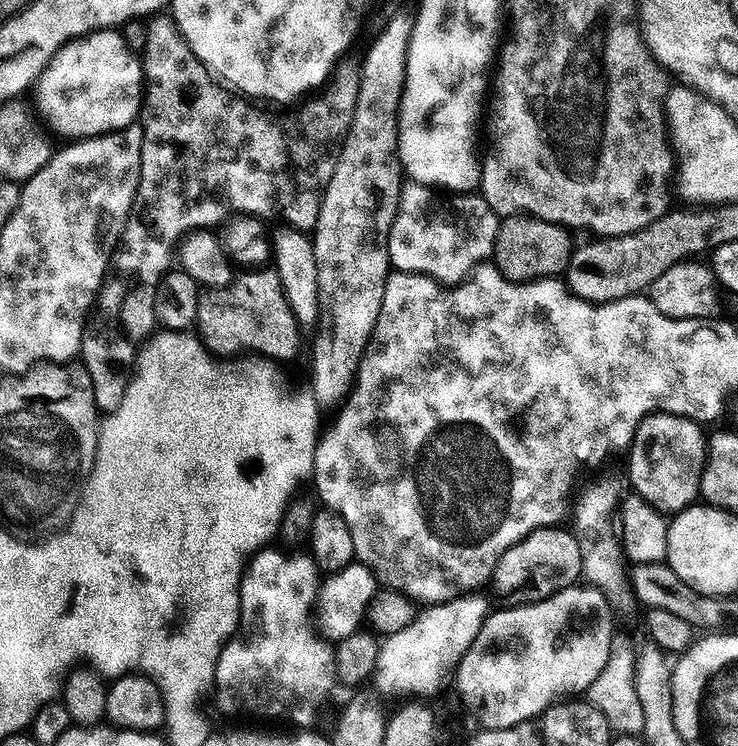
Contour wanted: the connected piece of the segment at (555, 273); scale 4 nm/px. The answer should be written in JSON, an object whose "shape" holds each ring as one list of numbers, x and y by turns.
{"shape":[[505,216,498,226,491,259,505,278,516,284,527,284,530,280,556,278,568,267,574,251,569,229,560,224,551,224,533,216]]}

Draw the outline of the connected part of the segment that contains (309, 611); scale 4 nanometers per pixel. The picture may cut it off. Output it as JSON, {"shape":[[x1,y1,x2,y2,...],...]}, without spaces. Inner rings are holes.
{"shape":[[272,547,259,549,244,566,240,578,240,623,218,654,216,673,212,678,216,708,224,716,289,720,297,729,308,730,316,720,316,711,327,702,332,687,337,687,338,652,314,623,314,609,322,583,321,569,307,551,283,552]]}

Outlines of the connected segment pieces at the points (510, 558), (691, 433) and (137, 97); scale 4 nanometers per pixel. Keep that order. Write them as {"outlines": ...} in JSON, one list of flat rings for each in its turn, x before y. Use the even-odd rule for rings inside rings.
{"outlines":[[[553,526,551,528,535,528,526,538,522,538,502,558,498,558,496,569,493,570,491,581,496,582,496,590,508,606,518,604,533,604,539,600,550,598,556,592,561,592,564,588,573,587,582,576,582,550,580,549,580,539,575,531,564,529,564,526]],[[654,412,644,417,632,436,632,443,627,449,628,480,632,483,631,491,643,498,665,514,681,512,697,503,700,496,700,471,704,468,706,451,706,432,696,421,685,416,675,416,669,412]],[[116,30,91,32,65,44,53,56,40,80,34,86,36,92,35,107,44,114,43,119,70,138,100,136,104,132,116,132,120,128,129,128,137,123,142,107,142,93,146,88,144,65,141,57,126,46,123,35]]]}

